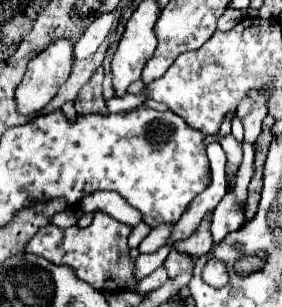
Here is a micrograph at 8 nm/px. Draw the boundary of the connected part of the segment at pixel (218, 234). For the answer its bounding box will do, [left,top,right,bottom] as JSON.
[211,142,253,244]

